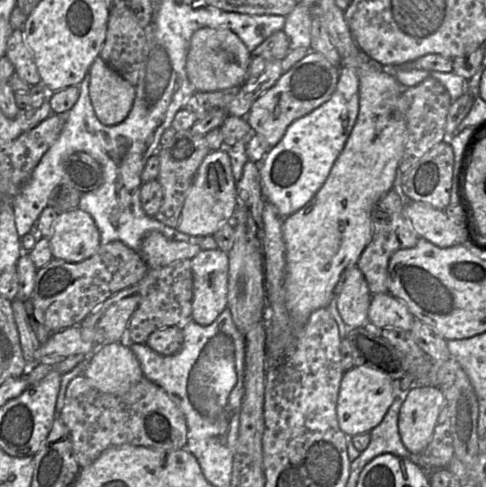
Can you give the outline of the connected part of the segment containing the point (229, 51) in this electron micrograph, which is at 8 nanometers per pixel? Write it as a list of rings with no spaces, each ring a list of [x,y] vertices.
[[[202,27],[196,30],[189,44],[186,72],[198,92],[212,92],[240,87],[248,79],[251,52],[230,29]]]

